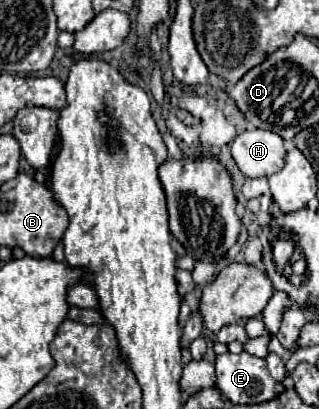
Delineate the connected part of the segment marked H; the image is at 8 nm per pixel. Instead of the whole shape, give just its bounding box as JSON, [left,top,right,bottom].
[233,130,285,178]

